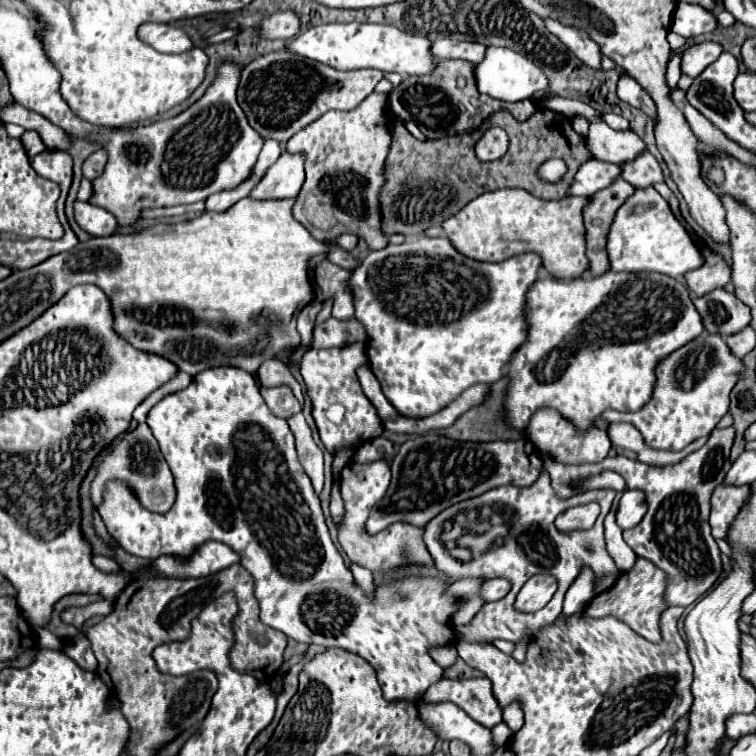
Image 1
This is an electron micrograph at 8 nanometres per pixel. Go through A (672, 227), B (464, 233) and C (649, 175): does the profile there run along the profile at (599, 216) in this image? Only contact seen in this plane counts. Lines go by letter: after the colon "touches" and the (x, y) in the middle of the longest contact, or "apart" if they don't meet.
A: touches (610, 225)
B: touches (583, 235)
C: touches (627, 182)

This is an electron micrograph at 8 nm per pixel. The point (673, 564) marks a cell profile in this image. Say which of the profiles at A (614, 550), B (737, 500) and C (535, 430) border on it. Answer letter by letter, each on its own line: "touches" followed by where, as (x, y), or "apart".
A: touches (629, 544)
B: touches (710, 512)
C: touches (575, 464)

